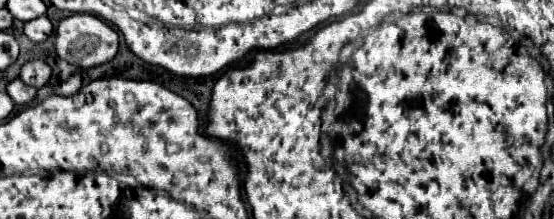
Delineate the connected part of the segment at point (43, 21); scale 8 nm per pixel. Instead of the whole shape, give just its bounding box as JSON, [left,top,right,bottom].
[24,16,52,42]

